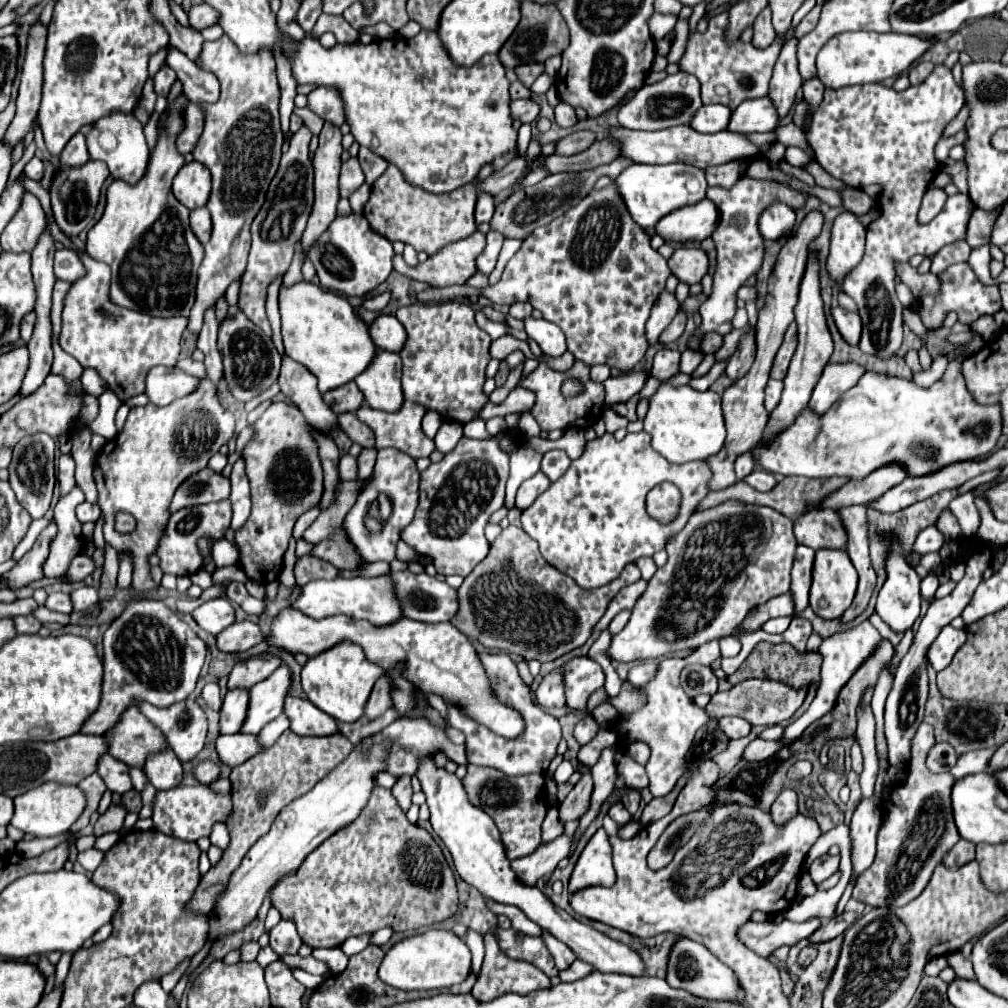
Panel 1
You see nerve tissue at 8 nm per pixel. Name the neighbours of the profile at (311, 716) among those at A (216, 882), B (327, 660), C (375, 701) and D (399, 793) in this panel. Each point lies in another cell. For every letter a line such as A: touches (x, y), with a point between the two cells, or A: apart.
A: touches (311, 735)
B: touches (321, 709)
C: apart
D: apart

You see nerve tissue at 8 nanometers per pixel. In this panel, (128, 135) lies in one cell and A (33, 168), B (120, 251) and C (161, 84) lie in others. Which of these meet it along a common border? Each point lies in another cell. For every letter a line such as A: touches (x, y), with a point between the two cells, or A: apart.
A: apart
B: touches (140, 177)
C: apart

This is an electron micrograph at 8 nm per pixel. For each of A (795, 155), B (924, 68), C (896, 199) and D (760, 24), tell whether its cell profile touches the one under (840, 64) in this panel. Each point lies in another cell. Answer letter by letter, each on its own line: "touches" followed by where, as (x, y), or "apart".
A: apart
B: touches (912, 65)
C: touches (853, 86)
D: apart

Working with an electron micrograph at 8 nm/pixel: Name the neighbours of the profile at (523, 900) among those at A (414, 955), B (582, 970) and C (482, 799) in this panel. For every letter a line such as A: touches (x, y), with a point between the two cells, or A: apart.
A: apart
B: touches (587, 963)
C: touches (489, 817)

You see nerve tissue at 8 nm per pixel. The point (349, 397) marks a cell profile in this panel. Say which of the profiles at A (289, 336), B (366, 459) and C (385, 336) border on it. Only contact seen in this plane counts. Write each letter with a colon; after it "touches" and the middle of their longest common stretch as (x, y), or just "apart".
A: touches (338, 387)
B: apart
C: apart

